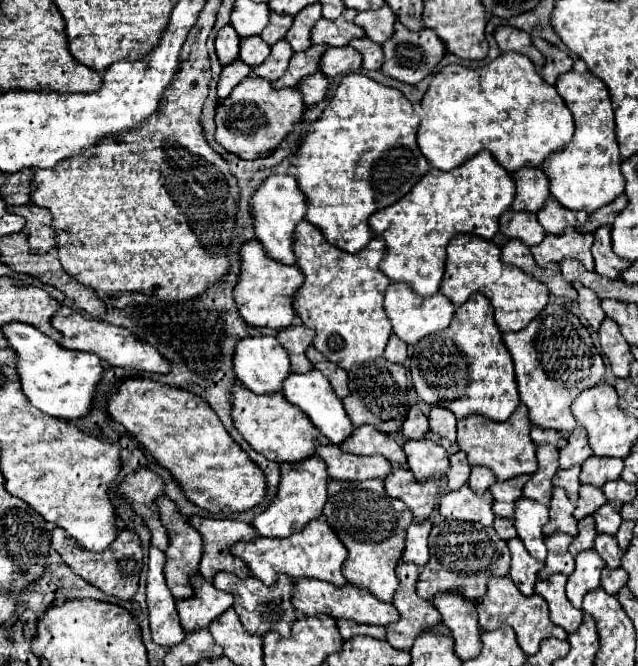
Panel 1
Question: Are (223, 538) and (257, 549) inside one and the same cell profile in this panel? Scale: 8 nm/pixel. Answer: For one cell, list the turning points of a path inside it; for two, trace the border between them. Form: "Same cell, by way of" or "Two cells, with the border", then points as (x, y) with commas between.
Two cells, with the border (252, 575), (247, 564), (240, 558), (237, 558), (237, 556), (233, 556), (230, 553), (230, 549), (237, 542), (255, 540), (257, 535)

